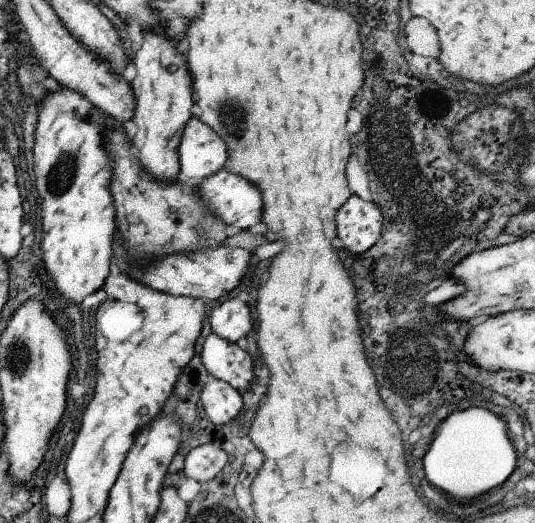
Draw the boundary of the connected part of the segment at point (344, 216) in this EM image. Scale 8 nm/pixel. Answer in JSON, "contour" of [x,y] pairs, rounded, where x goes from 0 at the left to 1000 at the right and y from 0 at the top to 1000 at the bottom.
{"contour":[[[658,373],[654,384],[639,400],[632,400],[628,415],[632,457],[639,461],[639,476],[654,484],[688,480],[710,453],[714,411],[703,388],[688,388],[669,373]]]}

